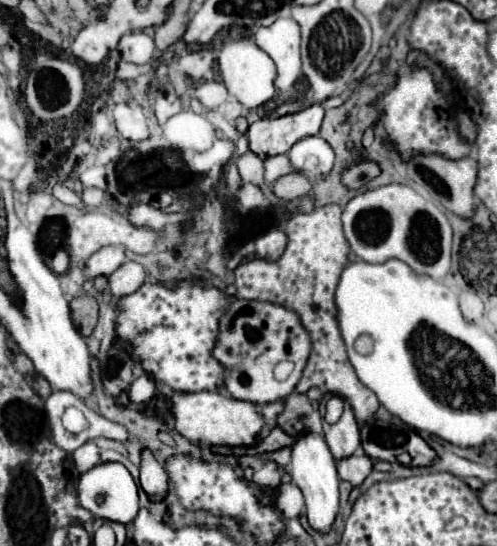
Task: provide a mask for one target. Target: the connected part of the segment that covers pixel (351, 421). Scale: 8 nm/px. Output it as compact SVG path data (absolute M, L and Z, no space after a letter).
M349 403L343 405L343 415L339 417L337 423L327 423L323 419L323 435L337 461L355 453L355 449L361 445L361 437L359 425Z

